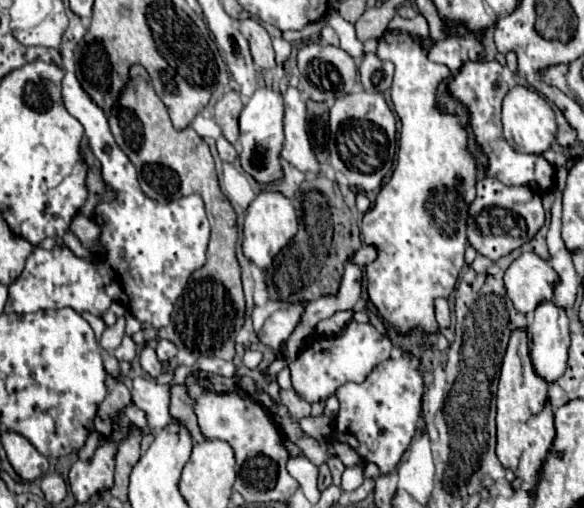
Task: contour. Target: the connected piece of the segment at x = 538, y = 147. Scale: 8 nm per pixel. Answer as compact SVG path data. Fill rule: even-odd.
M514 86L504 98L502 104L502 126L504 126L504 138L514 144L516 152L522 154L542 154L550 148L550 144L556 138L556 120L554 110L550 104L534 90L528 90L524 86Z

